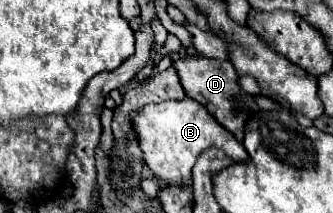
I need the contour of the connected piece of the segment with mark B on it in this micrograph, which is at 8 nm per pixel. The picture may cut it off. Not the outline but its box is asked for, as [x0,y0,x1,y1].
[135,97,249,187]

